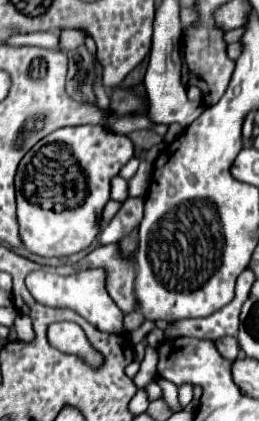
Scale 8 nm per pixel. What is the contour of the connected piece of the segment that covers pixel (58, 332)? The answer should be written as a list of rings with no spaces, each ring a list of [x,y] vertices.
[[[55,323],[55,325],[51,325],[49,327],[49,343],[53,347],[57,347],[59,351],[81,357],[91,367],[101,367],[101,363],[105,361],[103,355],[91,347],[85,331],[77,323]]]

